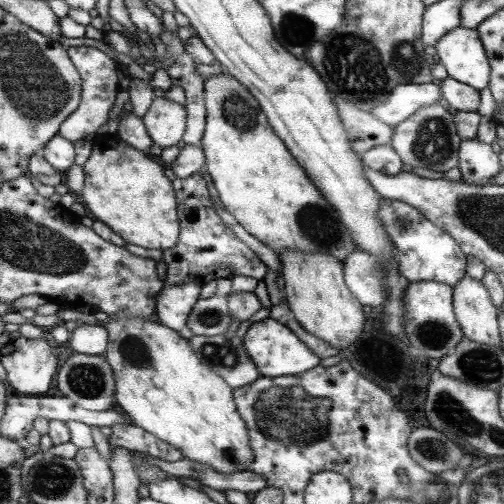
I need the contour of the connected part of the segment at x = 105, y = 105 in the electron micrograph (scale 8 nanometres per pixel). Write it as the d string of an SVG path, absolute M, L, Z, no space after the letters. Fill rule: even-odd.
M73 46L68 48L71 53L72 60L75 61L76 67L80 69L80 73L84 77L84 96L80 108L64 122L60 130L60 134L72 142L84 140L90 134L97 134L98 130L108 124L110 120L110 112L114 110L116 102L118 102L118 94L122 92L120 89L120 63L114 58L110 58L106 52L100 48L82 46Z

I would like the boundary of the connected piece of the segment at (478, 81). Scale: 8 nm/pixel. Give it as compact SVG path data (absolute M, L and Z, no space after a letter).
M456 27L436 43L436 60L446 67L450 78L484 90L491 80L491 63L484 52L477 29Z

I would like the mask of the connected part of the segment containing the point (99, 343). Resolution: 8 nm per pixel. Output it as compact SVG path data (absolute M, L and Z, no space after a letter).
M82 322L74 334L71 334L69 342L77 353L105 356L109 352L111 334L102 324L92 325Z

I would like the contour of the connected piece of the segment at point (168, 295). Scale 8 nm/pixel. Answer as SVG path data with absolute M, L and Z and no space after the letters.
M193 283L176 284L166 286L163 291L159 292L154 318L160 324L175 329L186 341L190 341L195 335L187 324L187 320L195 304L199 302L201 286Z

